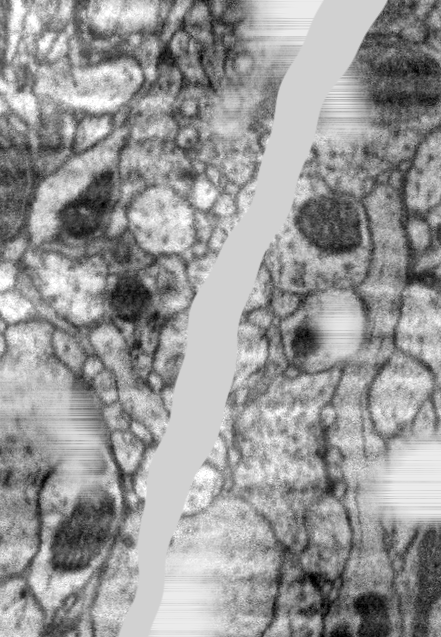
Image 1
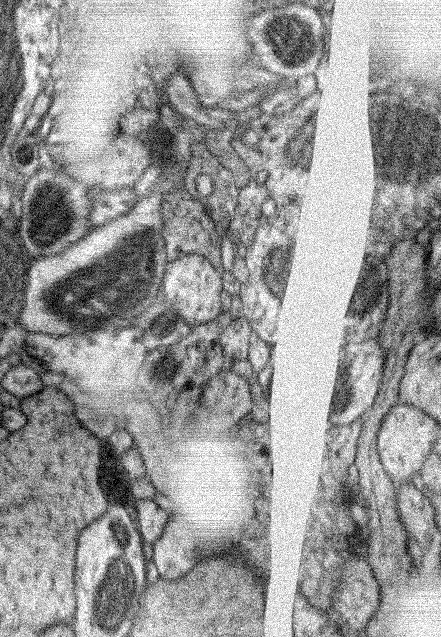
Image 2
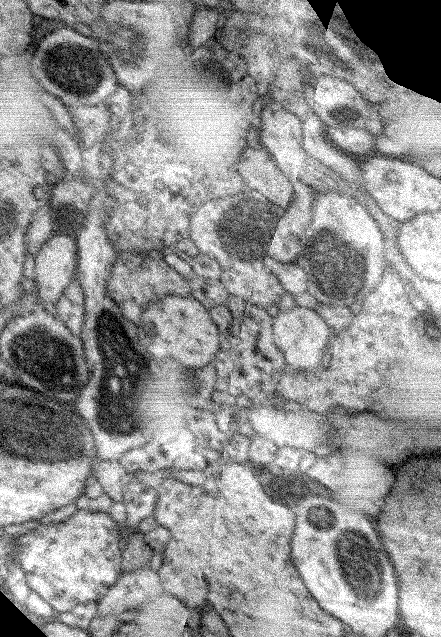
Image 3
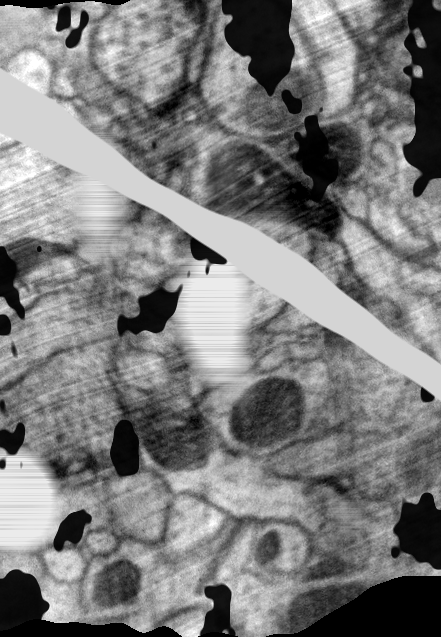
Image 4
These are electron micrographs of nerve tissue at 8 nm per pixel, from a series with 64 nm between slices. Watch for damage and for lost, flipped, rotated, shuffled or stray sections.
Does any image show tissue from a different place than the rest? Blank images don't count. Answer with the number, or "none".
none

